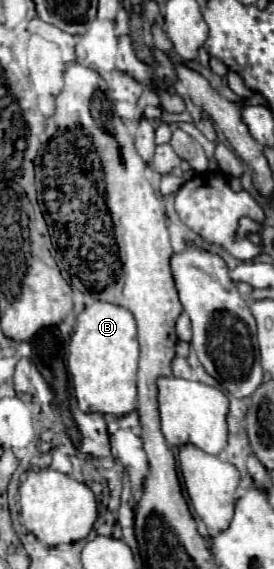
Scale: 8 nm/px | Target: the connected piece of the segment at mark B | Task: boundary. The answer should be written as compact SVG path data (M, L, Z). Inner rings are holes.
M93 302L79 318L68 343L67 366L81 412L125 416L137 404L137 326L131 312L107 302Z

